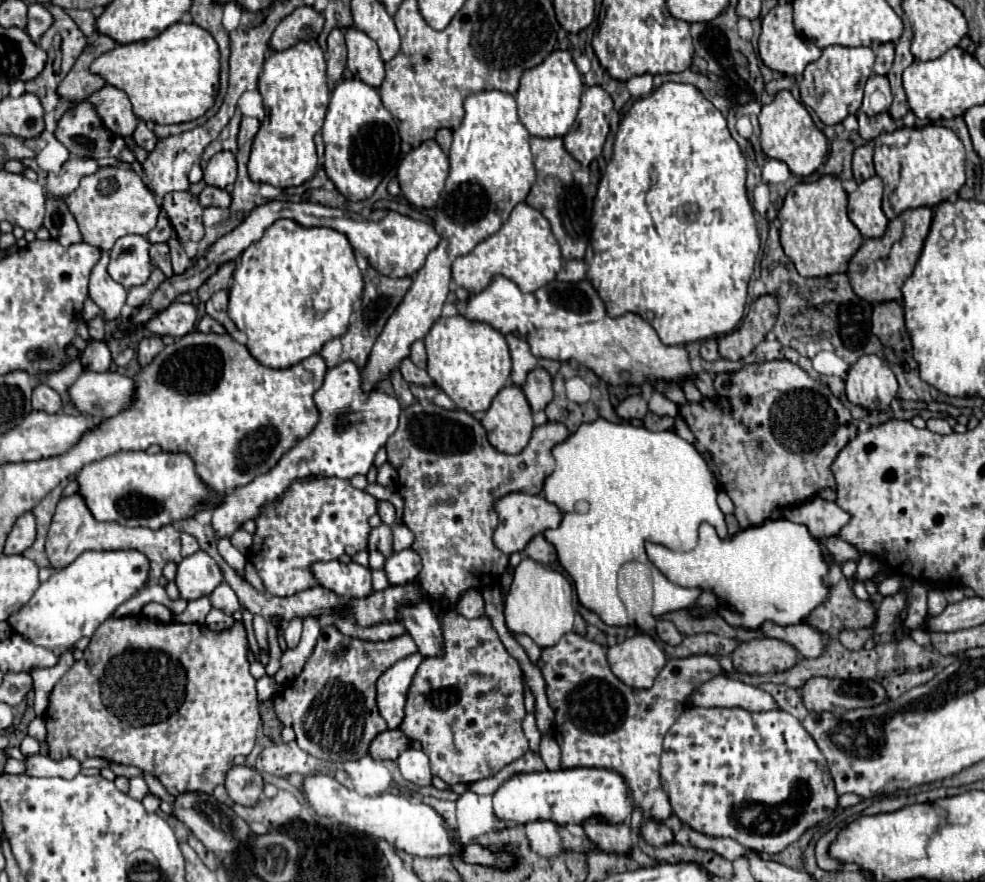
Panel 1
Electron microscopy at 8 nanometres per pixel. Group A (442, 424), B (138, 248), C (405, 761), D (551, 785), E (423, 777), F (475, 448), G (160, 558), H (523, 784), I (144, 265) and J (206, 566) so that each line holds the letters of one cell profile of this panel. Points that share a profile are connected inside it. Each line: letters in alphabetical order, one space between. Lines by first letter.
A F
B I
C E
D H
G
J

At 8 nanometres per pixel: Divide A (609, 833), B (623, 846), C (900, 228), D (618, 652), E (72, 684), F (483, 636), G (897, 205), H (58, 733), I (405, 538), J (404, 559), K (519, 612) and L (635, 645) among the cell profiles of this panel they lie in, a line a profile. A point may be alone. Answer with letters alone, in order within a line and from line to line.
A B
C
D L
E H
F
G
I
J
K

